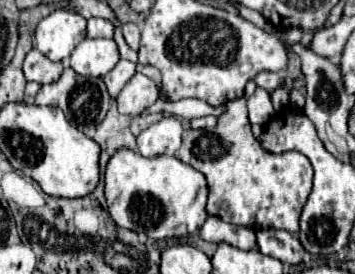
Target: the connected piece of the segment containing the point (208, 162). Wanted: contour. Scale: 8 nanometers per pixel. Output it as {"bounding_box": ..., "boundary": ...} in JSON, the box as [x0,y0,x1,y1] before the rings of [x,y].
{"bounding_box":[177,98,313,234],"boundary":[[[237,98],[229,102],[229,108],[217,116],[217,126],[211,130],[185,130],[183,144],[177,150],[177,158],[185,164],[191,164],[195,170],[205,174],[209,184],[209,202],[207,212],[211,216],[221,218],[223,222],[231,222],[237,226],[247,226],[253,230],[259,228],[281,228],[291,234],[299,232],[299,214],[309,198],[311,182],[313,182],[313,166],[307,156],[291,150],[283,154],[271,154],[263,150],[261,142],[251,132],[251,122],[247,118],[245,98]]]}

